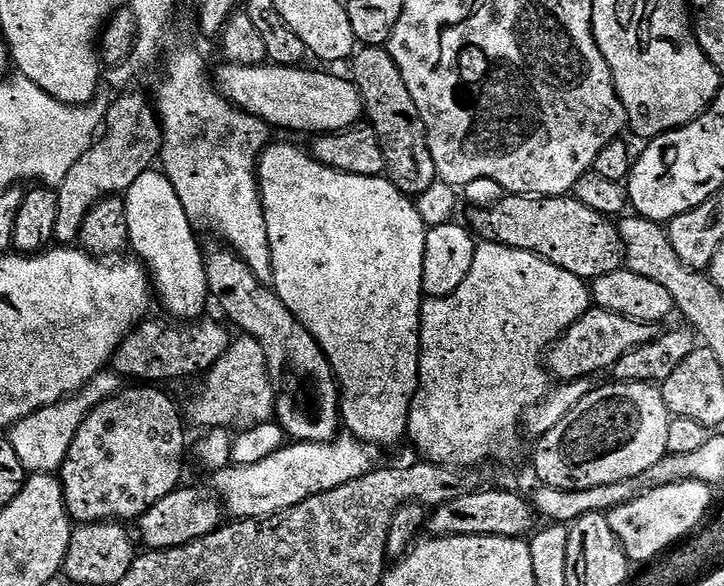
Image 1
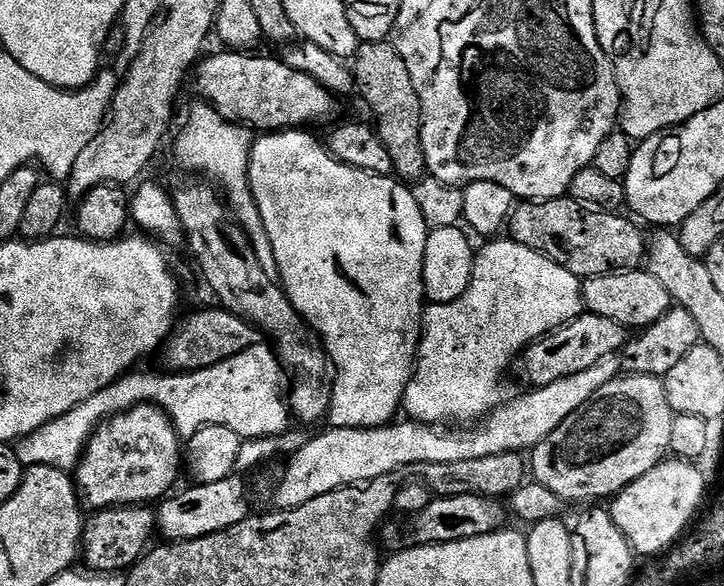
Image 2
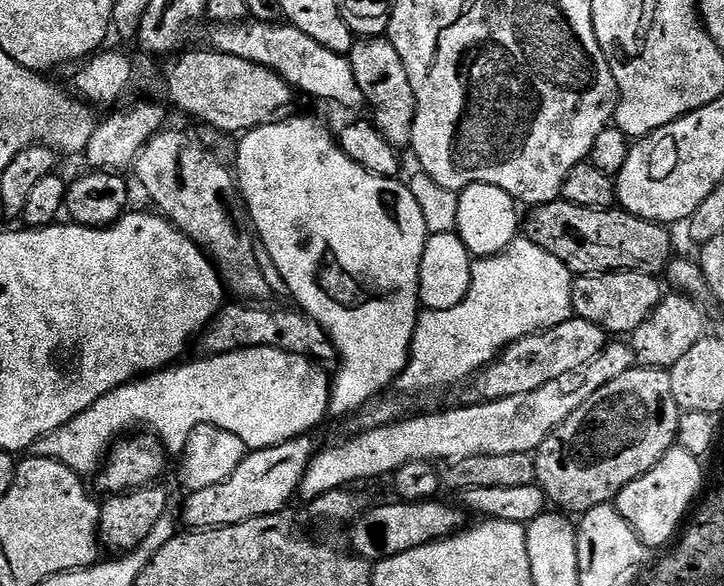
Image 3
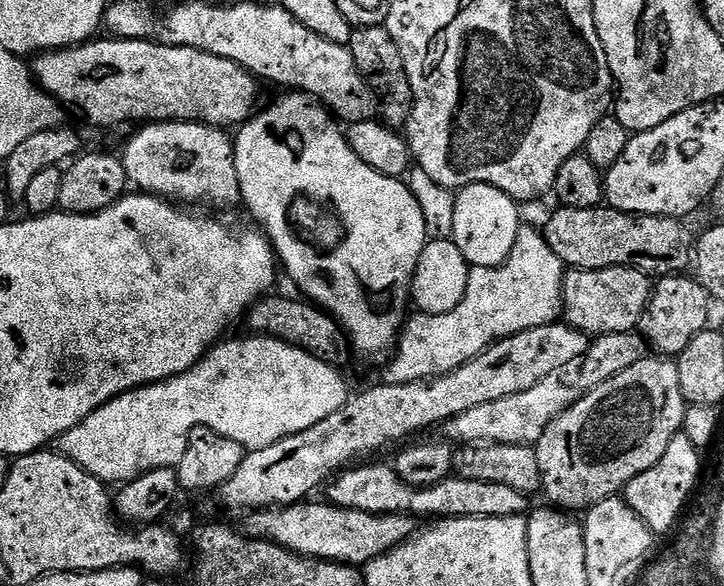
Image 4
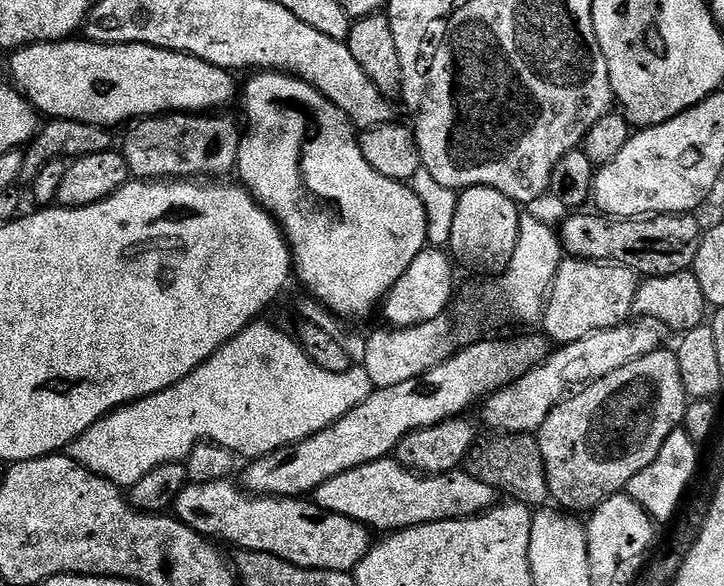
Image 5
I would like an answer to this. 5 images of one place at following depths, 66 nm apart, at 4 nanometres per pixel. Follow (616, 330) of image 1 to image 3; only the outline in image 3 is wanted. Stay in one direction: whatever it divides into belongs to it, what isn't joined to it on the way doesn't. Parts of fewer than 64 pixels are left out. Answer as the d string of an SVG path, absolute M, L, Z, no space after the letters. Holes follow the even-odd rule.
M579 318L567 320L532 336L524 336L476 373L467 399L483 402L514 398L514 394L530 394L530 390L538 390L538 386L546 386L546 382L554 382L554 378L562 378L562 374L570 374L570 370L586 366L586 362L593 360L609 340L609 333L603 328Z

